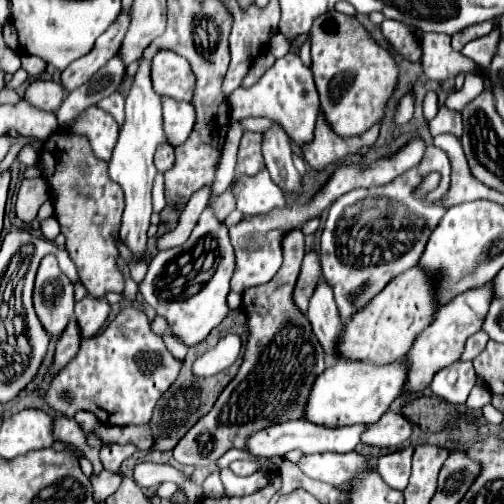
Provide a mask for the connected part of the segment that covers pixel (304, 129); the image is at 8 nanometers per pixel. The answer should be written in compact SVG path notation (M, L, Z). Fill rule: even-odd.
M288 53L282 59L276 59L276 63L250 89L238 87L230 95L230 117L234 117L236 121L244 117L272 117L280 121L286 133L290 135L290 139L298 141L300 145L312 139L318 111L320 111L320 103L318 103L318 91L314 87L312 73L302 65L296 53Z

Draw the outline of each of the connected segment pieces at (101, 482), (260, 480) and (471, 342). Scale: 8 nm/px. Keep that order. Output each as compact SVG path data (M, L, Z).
M102 469L100 475L92 475L92 487L94 487L94 497L96 501L104 501L108 495L112 495L118 487L120 487L120 481L122 481L124 473L114 473L114 471L106 471Z
M226 467L220 471L220 478L225 488L225 495L228 497L244 497L266 485L266 471L258 471L250 477L238 477Z
M478 331L478 333L474 333L472 337L468 337L468 341L466 341L466 349L464 349L464 353L462 353L462 361L472 361L472 359L476 359L482 351L484 351L484 347L486 347L486 343L488 343L488 333L484 333L484 331Z

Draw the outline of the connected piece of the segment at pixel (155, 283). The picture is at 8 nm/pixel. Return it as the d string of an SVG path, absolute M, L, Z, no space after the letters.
M206 207L184 245L160 251L148 263L148 273L138 289L144 301L154 307L158 315L166 317L176 337L180 337L186 345L196 345L204 341L208 333L228 315L228 293L234 271L236 255L228 237L228 229L212 213L212 207Z

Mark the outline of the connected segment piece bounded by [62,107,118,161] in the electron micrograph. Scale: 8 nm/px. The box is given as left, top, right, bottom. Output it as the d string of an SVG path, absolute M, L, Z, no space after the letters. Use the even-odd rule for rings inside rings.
M88 107L76 121L62 127L68 127L72 133L86 135L94 155L98 159L110 159L118 139L118 123L108 113L98 107Z

